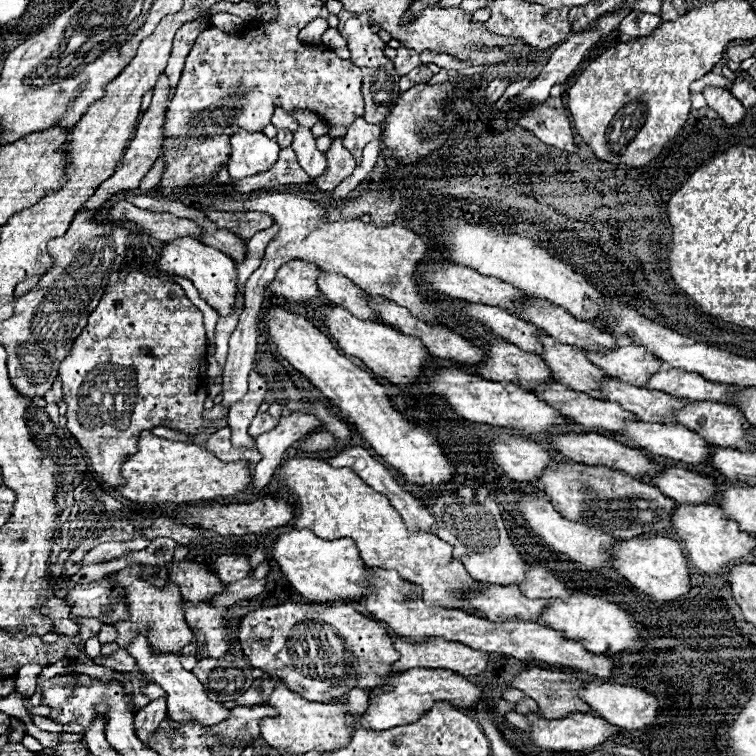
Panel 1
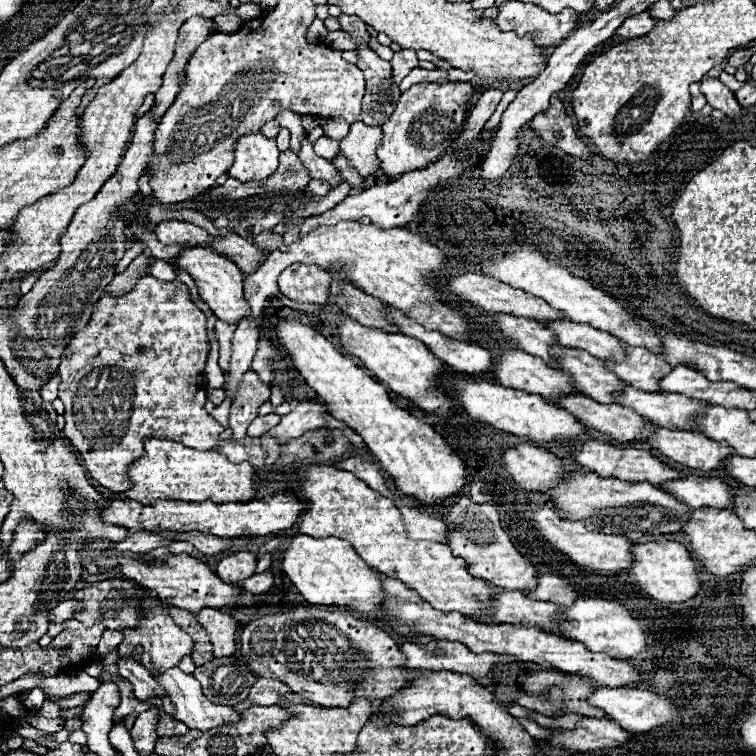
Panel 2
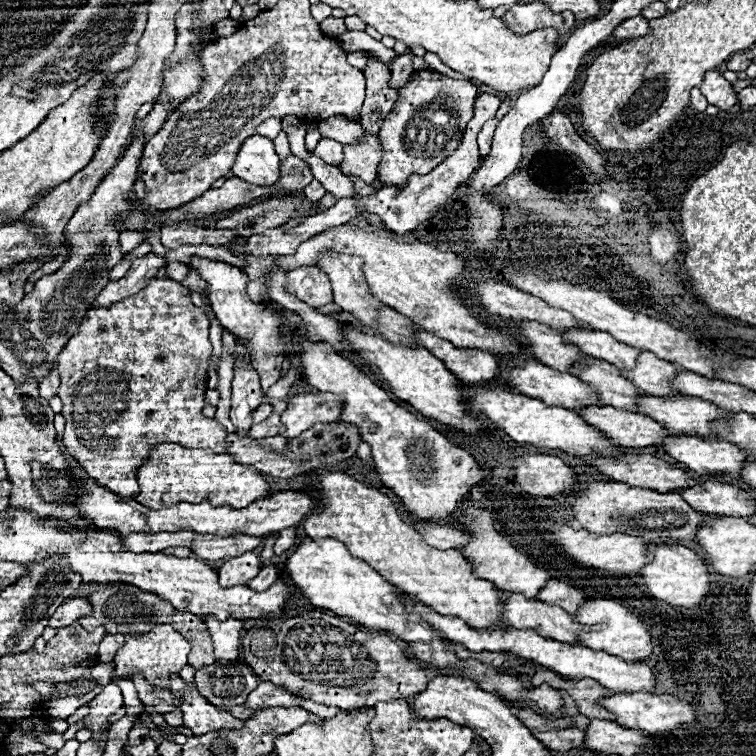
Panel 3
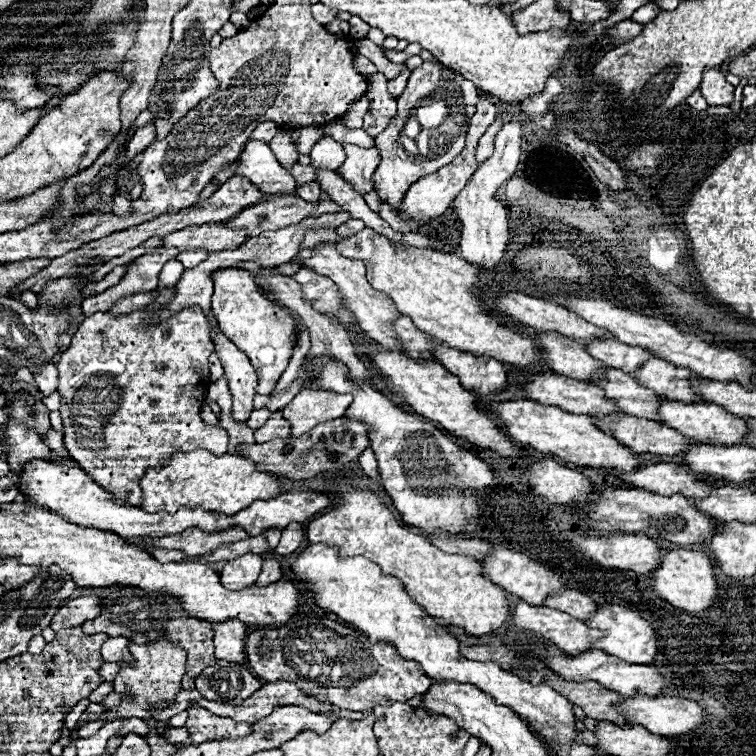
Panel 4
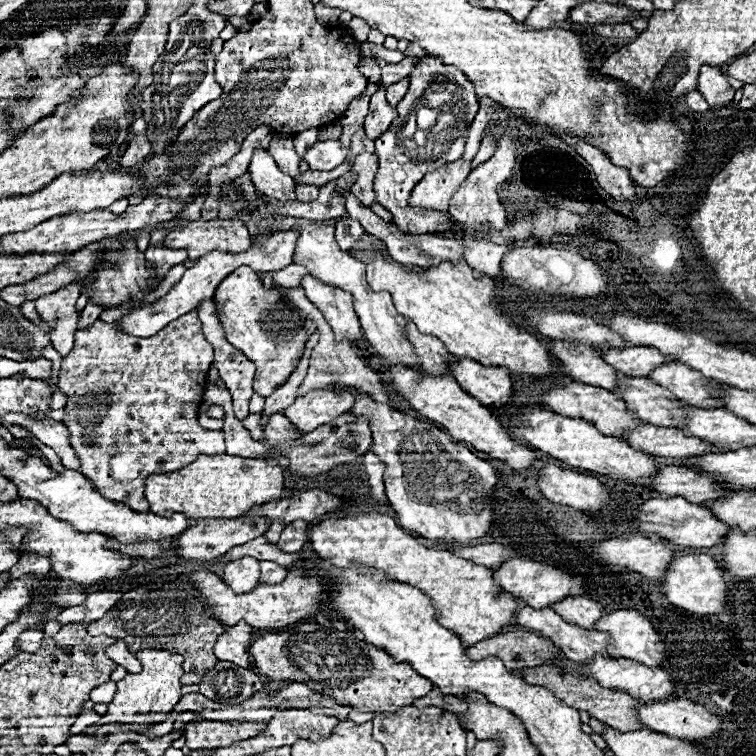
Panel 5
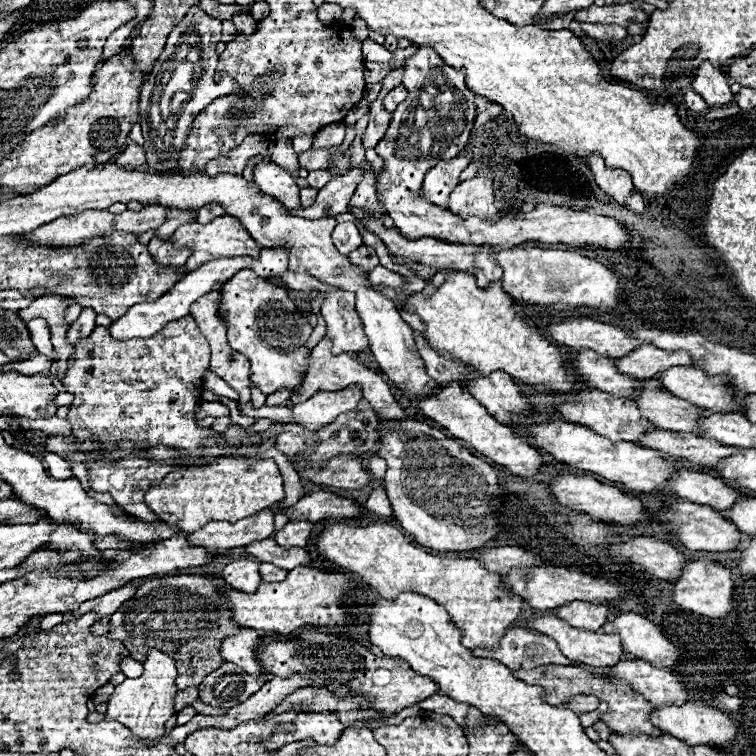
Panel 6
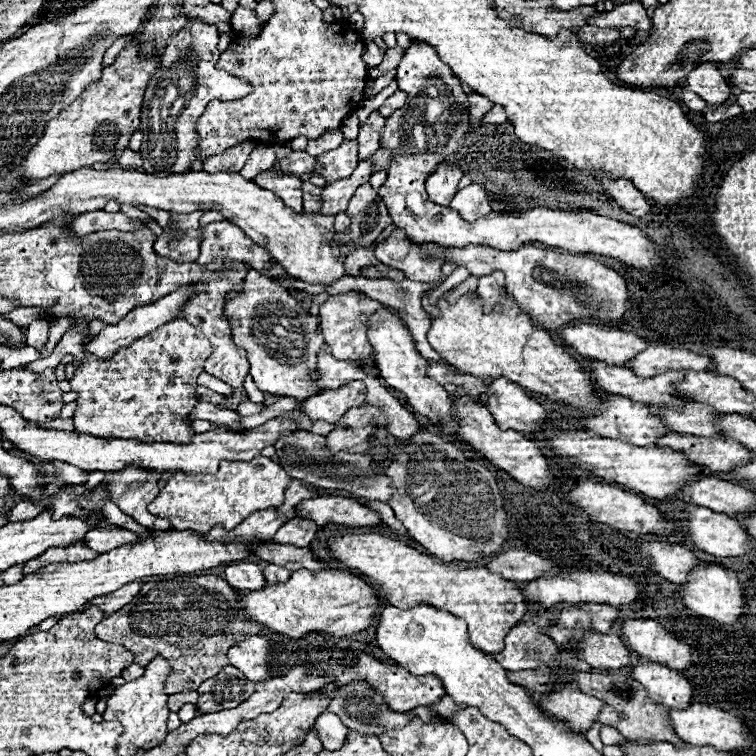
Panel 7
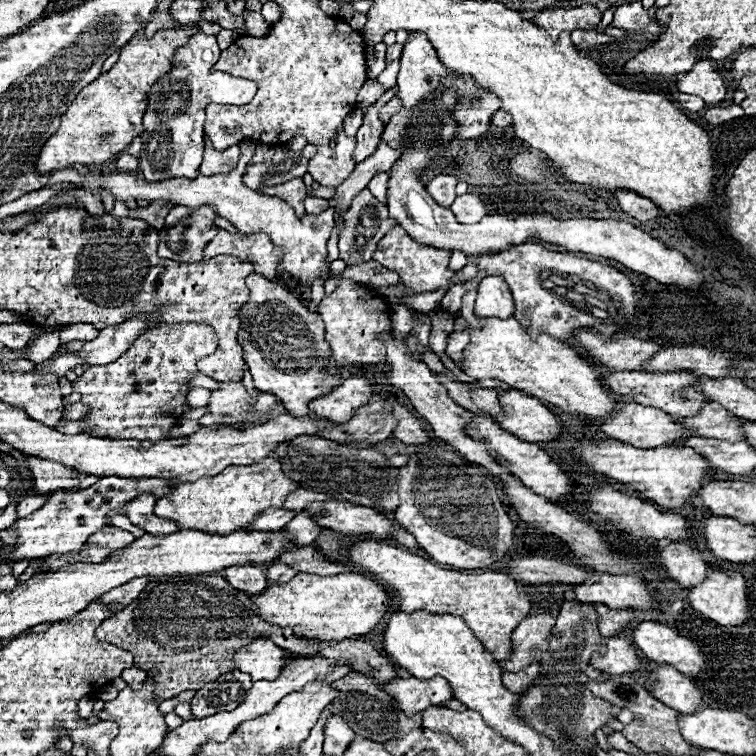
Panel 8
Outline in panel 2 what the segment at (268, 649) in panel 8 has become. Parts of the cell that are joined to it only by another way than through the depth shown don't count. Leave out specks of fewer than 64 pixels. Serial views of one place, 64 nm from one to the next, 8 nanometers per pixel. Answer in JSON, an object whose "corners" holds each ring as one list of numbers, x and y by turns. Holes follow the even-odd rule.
{"corners":[[202,608,200,612,194,614,194,620,206,630,206,634,214,646,214,650,212,650,214,658,234,654,238,622,230,614,214,610,214,608]]}

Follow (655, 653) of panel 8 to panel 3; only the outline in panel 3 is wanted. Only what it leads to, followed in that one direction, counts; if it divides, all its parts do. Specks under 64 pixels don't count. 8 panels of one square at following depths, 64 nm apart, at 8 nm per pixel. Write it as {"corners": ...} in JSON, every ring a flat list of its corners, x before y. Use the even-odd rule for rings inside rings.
{"corners":[[602,598,586,600,578,608,574,618,584,628,590,628,590,630,582,630,578,634,578,640,580,644,588,644,588,648,592,650,602,650,602,652,608,652,612,656,620,656,622,660,632,660,632,662,638,662,652,652,652,640,644,624,628,608,624,608,622,604,614,600,602,600],[594,626,600,626,600,630,592,630]]}

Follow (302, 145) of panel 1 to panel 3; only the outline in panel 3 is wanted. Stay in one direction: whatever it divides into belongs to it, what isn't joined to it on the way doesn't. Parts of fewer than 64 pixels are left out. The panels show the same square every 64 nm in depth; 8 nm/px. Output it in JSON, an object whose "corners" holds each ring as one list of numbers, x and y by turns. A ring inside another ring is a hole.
{"corners":[[312,152,308,154,308,166,310,166,314,178,318,182,322,182,324,188,328,192,332,192,334,196,338,196,338,198,356,196,356,192,352,188,352,182,340,172,338,166,332,166,332,164,326,164,324,160,318,160]]}

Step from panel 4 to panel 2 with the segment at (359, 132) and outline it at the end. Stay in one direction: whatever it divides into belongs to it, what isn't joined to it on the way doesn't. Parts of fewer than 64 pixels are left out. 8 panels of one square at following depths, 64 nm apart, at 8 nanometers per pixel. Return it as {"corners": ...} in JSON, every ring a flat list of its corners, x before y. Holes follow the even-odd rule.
{"corners":[[322,120,322,128,324,128,324,136,328,136,332,140,338,140,338,142,344,136,348,136,348,132,350,132,350,124,340,122,340,120]]}

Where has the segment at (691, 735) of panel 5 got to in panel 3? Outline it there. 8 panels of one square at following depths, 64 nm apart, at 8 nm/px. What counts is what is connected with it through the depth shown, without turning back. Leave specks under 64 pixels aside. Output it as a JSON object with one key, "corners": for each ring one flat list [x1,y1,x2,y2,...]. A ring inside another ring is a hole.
{"corners":[[614,692,606,698,598,700,600,706,604,706,608,712,616,714,616,722,624,728,632,728,632,730,642,730,648,734,656,734,656,732,672,732,676,728,680,728,680,724,684,722,692,722,694,720,694,710,688,702,682,702,674,696,668,694,652,694,652,692]]}

